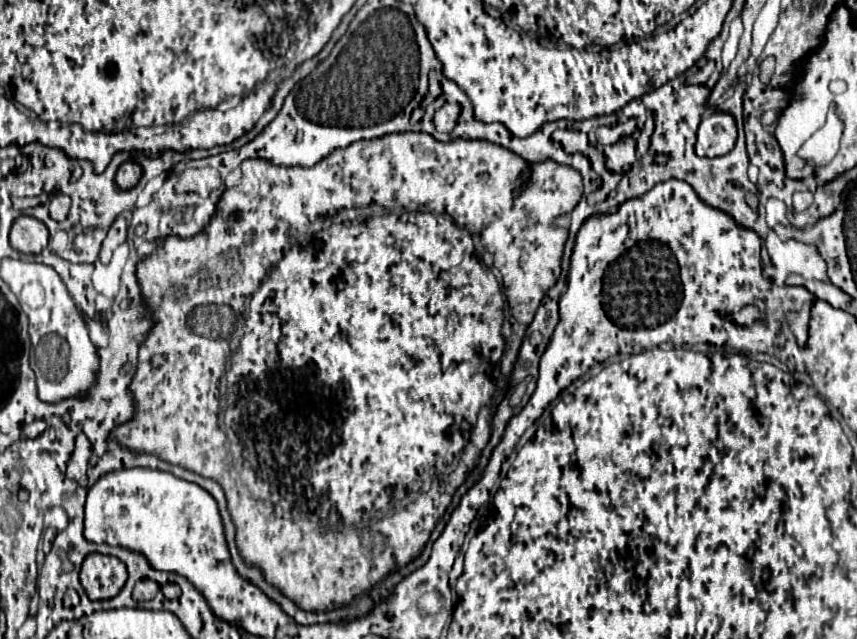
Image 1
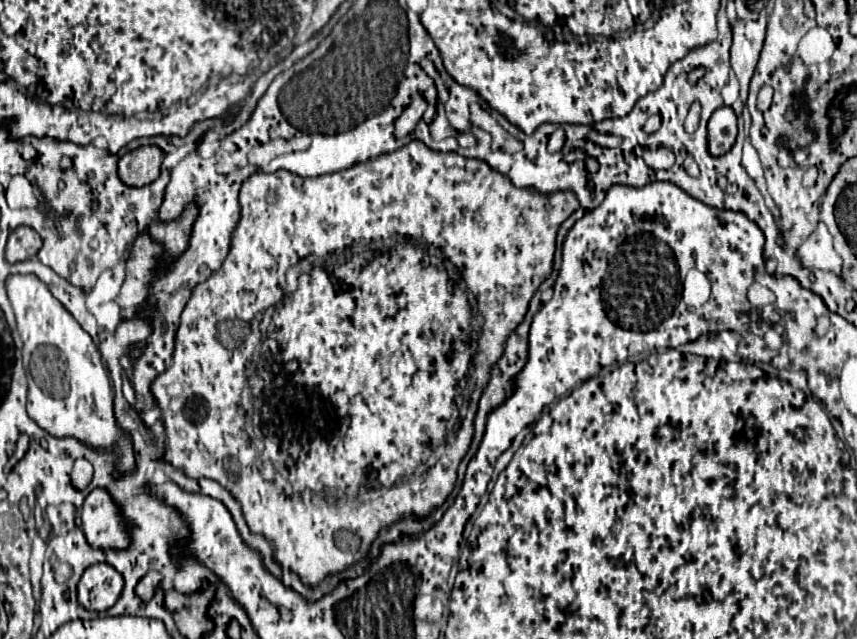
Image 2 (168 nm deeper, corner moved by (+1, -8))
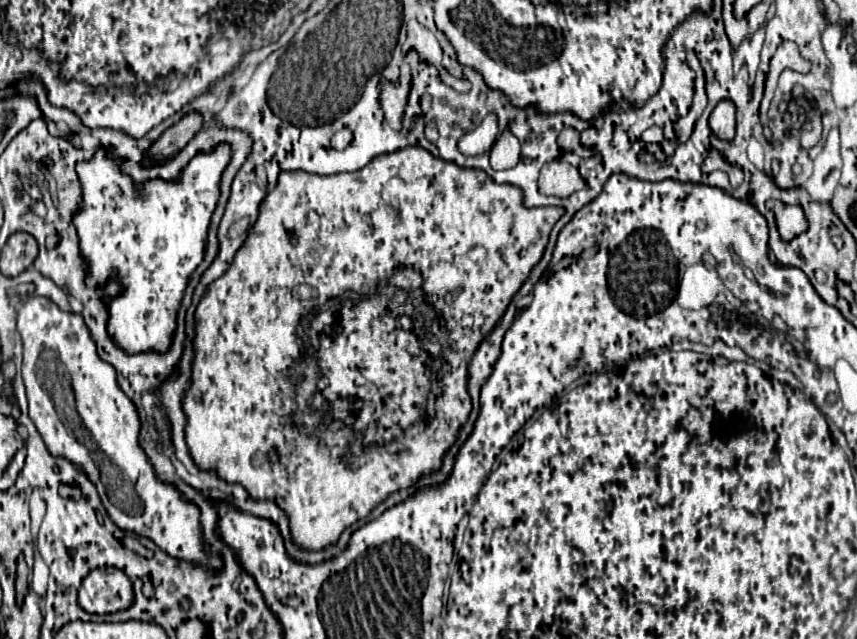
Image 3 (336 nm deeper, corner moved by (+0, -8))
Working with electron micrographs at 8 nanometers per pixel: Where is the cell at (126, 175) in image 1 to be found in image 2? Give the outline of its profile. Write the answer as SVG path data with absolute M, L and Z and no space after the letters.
M155 145L135 149L119 159L119 179L131 187L149 185L159 177L163 157L163 151Z

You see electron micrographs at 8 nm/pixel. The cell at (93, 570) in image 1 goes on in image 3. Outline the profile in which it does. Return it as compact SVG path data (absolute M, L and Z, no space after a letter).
M102 567L88 573L78 589L78 605L86 613L110 613L124 611L132 605L132 583L114 567Z

